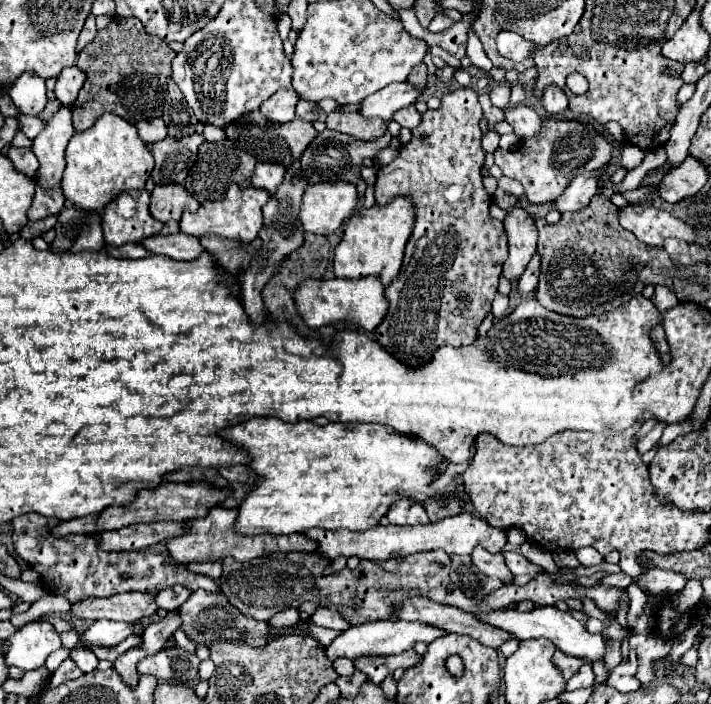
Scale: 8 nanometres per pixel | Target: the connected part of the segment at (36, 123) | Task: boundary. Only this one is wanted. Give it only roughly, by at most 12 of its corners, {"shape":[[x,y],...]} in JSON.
{"shape":[[18,114],[16,120],[30,140],[38,136],[44,122],[34,116]]}

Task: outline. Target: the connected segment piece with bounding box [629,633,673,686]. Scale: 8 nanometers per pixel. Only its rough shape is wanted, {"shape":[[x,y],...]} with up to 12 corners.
{"shape":[[651,633],[632,634],[636,678],[643,686],[655,678],[653,662],[665,657],[672,640]]}

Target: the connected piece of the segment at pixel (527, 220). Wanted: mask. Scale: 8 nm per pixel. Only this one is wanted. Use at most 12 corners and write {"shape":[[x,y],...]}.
{"shape":[[524,208],[504,218],[510,256],[504,276],[522,276],[537,250],[534,218]]}

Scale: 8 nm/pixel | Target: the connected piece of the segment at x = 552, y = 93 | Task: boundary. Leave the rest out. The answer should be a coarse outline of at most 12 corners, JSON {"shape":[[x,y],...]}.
{"shape":[[550,86],[542,94],[548,114],[562,114],[568,98],[558,86]]}

